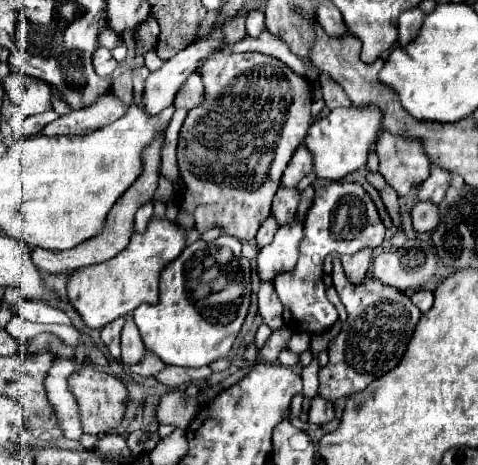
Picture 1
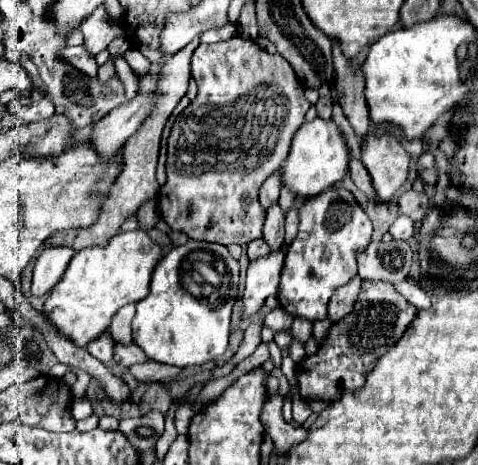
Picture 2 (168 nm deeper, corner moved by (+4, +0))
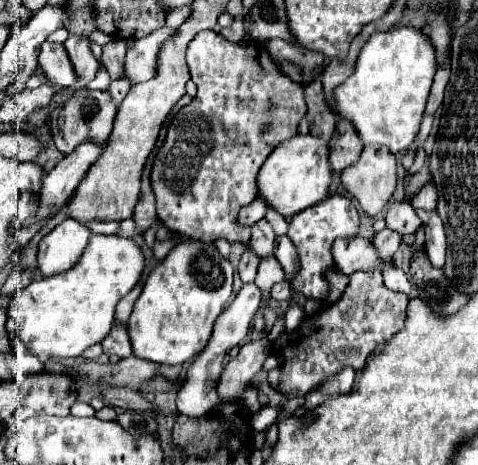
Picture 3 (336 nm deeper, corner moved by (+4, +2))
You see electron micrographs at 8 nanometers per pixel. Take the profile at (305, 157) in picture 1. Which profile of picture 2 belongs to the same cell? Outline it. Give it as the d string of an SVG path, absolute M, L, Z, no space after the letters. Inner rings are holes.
M274 172L274 174L272 174L272 176L262 184L260 194L258 194L258 200L260 200L260 204L262 204L264 210L268 210L272 204L278 202L280 188L282 188L282 184L278 182L278 172Z

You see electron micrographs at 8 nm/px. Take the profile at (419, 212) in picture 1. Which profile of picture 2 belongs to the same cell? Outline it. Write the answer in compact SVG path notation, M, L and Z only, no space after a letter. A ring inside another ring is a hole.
M398 216L396 220L394 220L394 224L390 226L390 236L394 238L394 240L408 240L410 236L414 236L414 222L410 222L410 218L402 218L402 216Z

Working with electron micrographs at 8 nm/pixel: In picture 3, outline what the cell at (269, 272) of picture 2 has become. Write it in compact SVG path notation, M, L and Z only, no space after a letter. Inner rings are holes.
M250 282L250 284L242 286L238 296L234 298L234 302L222 312L222 316L218 316L208 346L192 362L192 366L188 368L188 374L186 374L186 382L178 390L178 398L176 398L178 414L190 416L190 418L202 418L202 416L210 414L212 408L220 402L220 398L216 394L216 382L218 382L218 376L222 372L222 364L226 360L226 354L234 346L240 346L248 338L248 332L252 328L252 320L260 308L260 302L262 302L262 292L258 290L258 286L254 282Z

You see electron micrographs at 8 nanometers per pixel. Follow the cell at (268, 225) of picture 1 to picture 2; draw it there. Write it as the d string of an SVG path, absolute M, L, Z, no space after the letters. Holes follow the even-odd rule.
M262 238L254 240L248 244L248 260L256 260L256 258L262 258L262 256L268 256L270 254L270 248L266 248L266 242L262 242Z

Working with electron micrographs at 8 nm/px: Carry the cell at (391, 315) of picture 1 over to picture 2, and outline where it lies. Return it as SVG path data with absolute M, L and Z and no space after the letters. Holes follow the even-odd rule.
M362 282L362 290L354 310L340 322L334 322L326 340L320 342L318 352L306 356L296 366L296 378L300 396L304 400L334 402L346 390L354 392L362 388L366 372L374 368L374 362L392 348L410 326L416 316L416 308L410 306L392 284L386 282Z

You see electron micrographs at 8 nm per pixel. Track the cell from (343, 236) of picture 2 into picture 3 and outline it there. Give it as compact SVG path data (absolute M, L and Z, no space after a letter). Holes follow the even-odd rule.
M328 196L326 200L314 204L314 208L298 212L298 216L292 218L288 228L288 238L294 242L300 256L300 270L290 280L290 286L306 300L324 302L330 294L330 282L326 280L326 272L334 268L330 248L336 238L356 236L358 228L360 228L360 214L346 196Z

